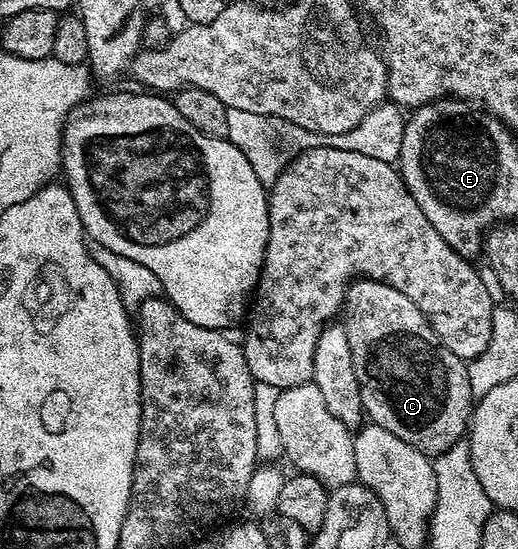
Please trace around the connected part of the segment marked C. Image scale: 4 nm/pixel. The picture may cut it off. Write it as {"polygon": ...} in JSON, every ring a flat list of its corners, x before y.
{"polygon":[[359,278,347,290,345,301,345,327,349,334,349,350,353,350,353,370,357,370,359,393,366,419,370,423,389,430,389,434,397,434,401,442,409,442,417,450,432,458,439,457,450,447,462,441,468,435,471,414,473,411,473,397,468,365,453,350,449,350,437,338,433,326,397,290,379,280]]}

